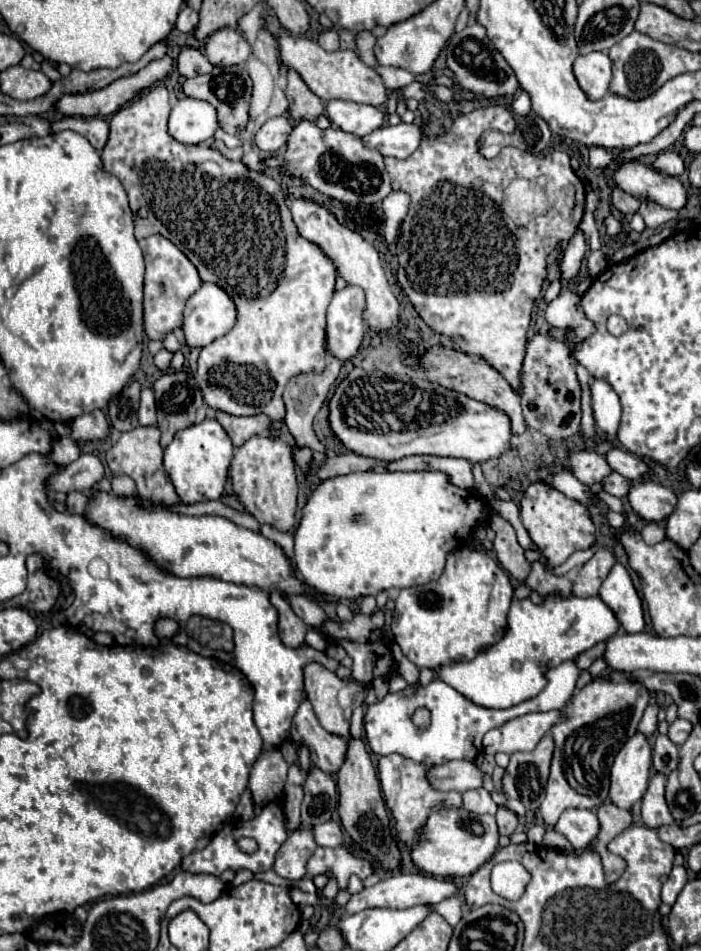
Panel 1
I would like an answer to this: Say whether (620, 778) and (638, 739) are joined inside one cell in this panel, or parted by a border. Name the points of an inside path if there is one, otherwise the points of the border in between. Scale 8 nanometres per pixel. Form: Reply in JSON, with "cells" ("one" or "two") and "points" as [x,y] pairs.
{"cells":"one","points":[[631,757]]}

